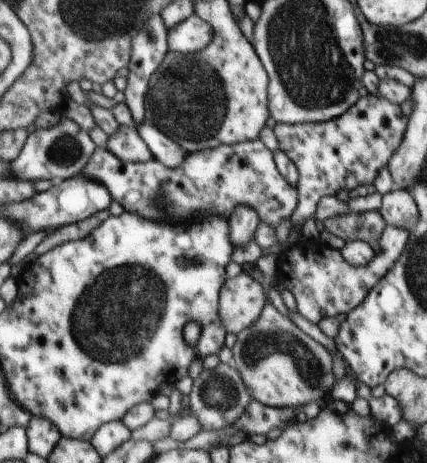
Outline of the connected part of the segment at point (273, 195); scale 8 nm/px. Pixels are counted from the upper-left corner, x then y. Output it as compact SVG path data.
M258 138L257 140L239 142L238 144L230 146L220 145L215 146L214 148L201 150L200 152L191 152L178 168L167 167L159 160L155 159L141 163L125 162L117 158L116 155L111 153L107 148L96 146L93 155L89 158L89 161L85 164L85 167L80 171L80 175L87 175L91 180L95 180L97 183L103 184L110 191L112 199L124 207L125 212L137 214L139 217L145 218L152 222L161 222L166 224L171 224L172 222L187 222L188 220L193 220L198 216L207 216L208 214L218 214L228 221L228 219L232 216L232 213L235 211L236 206L247 206L253 208L258 213L258 218L261 222L270 225L273 229L275 229L277 225L283 221L283 219L290 218L293 215L293 212L298 204L297 188L293 184L290 184L285 177L282 176L282 173L279 173L274 160L274 155L265 146L265 144L263 144L261 138Z

